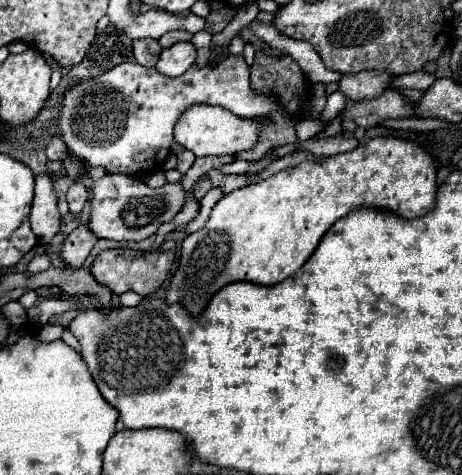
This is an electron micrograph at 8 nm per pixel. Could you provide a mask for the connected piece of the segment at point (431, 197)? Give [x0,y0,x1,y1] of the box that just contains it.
[165,136,437,318]

